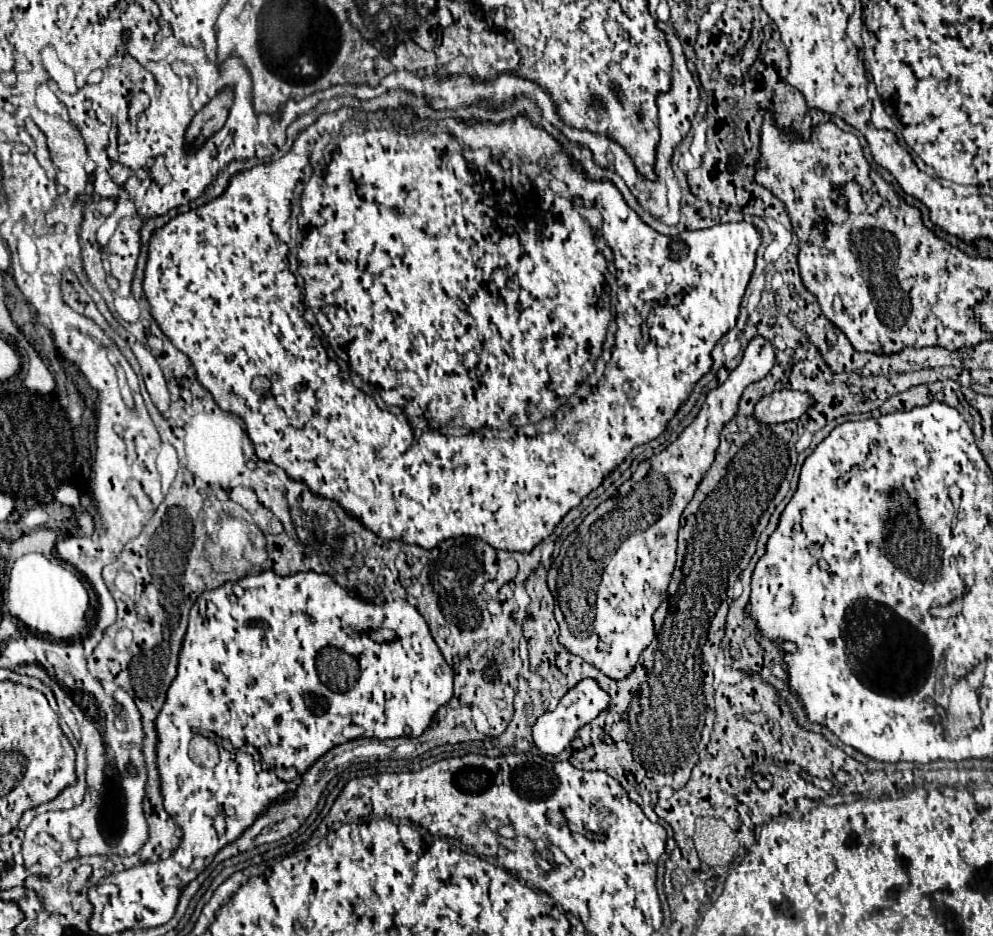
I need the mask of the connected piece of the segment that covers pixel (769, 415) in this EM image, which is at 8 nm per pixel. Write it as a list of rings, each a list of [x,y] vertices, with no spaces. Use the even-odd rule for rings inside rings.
[[[781,389],[761,397],[755,405],[753,415],[759,423],[771,423],[771,425],[783,421],[795,421],[811,407],[811,403],[813,399],[807,393]]]

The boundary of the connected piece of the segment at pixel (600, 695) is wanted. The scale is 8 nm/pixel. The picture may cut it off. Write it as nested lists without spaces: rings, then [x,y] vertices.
[[[591,677],[581,679],[573,689],[581,689],[581,691],[569,691],[557,705],[555,711],[545,713],[537,719],[537,723],[533,725],[533,741],[539,747],[541,753],[545,755],[559,755],[563,749],[569,747],[569,743],[573,741],[577,729],[581,729],[583,725],[587,725],[589,721],[593,721],[597,715],[601,715],[603,711],[607,711],[611,707],[611,697],[607,691],[603,691],[599,687],[599,683]]]

